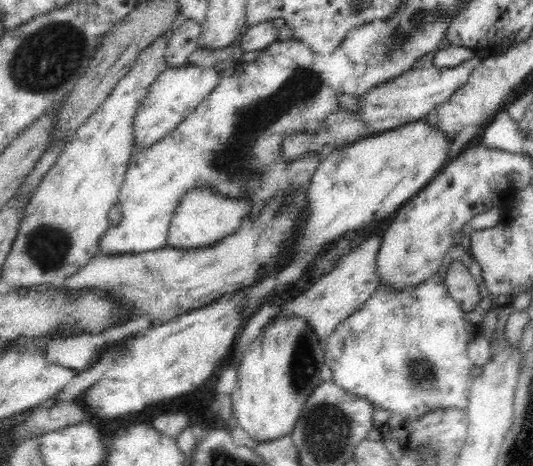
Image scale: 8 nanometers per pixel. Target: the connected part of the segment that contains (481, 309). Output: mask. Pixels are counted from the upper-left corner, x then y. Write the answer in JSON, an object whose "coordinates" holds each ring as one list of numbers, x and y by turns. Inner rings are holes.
{"coordinates":[[460,244,451,246,445,253,446,263,422,284,406,290,389,290,383,284,368,297,353,315,344,319,324,343,325,365,332,371,332,380,341,389,364,397,375,409,387,409,392,414,399,413,404,421,413,421,431,409,453,407,466,409,470,396,470,387,477,371,468,358,468,346,474,338,472,325,481,324,484,315,496,307,483,284,481,267,471,258,471,254],[449,261,461,262,479,286,479,303,473,311,463,311,450,296,445,286,445,266]]}

